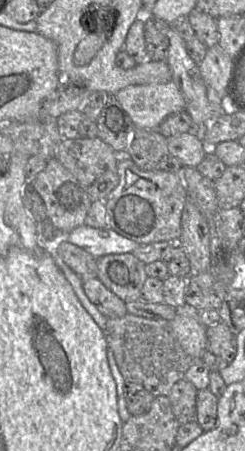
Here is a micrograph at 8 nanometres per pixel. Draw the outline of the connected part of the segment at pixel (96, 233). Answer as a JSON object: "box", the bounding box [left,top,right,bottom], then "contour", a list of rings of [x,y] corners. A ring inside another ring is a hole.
{"box":[62,224,140,255],"contour":[[[83,224],[76,227],[62,240],[77,245],[93,255],[132,253],[140,244],[127,239],[110,228],[98,229]]]}

